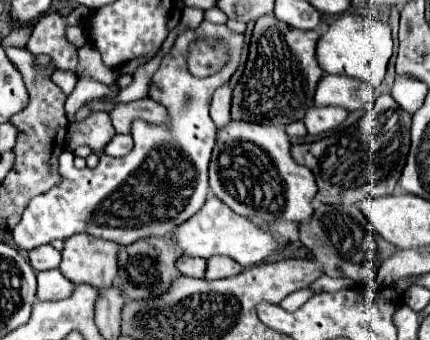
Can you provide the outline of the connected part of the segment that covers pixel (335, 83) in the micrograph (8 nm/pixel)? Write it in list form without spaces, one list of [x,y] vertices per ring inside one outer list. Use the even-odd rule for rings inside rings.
[[[325,74],[315,90],[313,106],[341,106],[345,110],[359,110],[373,100],[373,88],[355,82],[355,78],[343,78]]]

